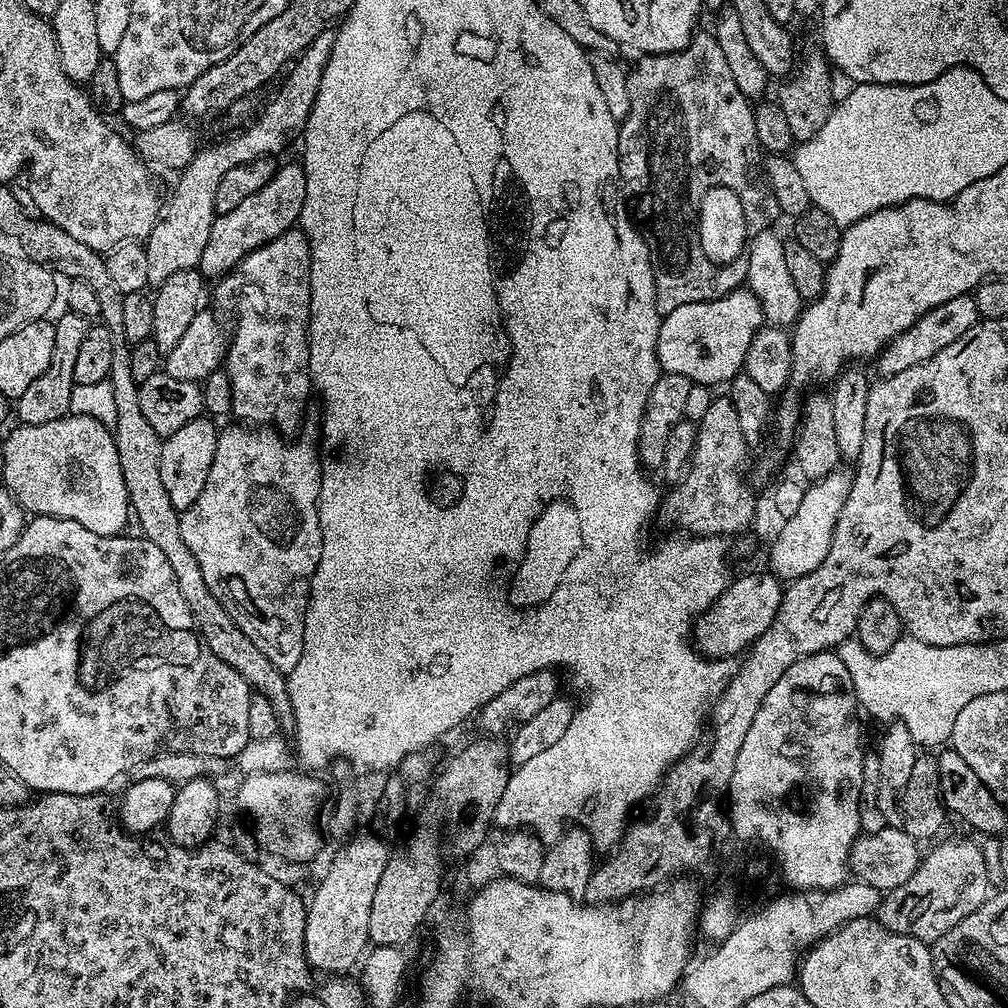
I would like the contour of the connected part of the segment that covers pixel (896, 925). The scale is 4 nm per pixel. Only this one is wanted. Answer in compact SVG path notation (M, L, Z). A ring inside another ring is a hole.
M948 840L921 859L917 868L911 869L910 882L898 886L880 901L878 919L888 932L899 936L918 938L933 945L946 930L958 926L962 918L974 914L990 895L988 889L988 864L984 852L968 840Z

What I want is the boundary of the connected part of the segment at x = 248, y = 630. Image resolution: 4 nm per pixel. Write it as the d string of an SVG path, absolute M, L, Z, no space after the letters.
M232 422L228 429L220 432L220 437L214 450L214 462L210 462L210 474L206 474L206 486L202 486L202 494L189 508L180 512L182 538L190 548L190 554L198 560L202 568L202 578L206 578L206 586L210 586L210 594L222 602L226 614L234 618L234 622L270 658L270 662L278 671L289 673L298 666L298 658L304 653L304 611L308 608L308 590L318 562L322 558L322 526L320 525L320 458L321 453L308 440L296 440L293 444L283 444L281 437L272 430L250 430L244 422Z

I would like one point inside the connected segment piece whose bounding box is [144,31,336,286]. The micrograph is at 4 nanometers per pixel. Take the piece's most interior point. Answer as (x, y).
(180, 234)

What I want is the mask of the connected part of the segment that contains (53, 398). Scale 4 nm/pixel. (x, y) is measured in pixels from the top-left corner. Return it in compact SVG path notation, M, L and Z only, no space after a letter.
M65 311L61 320L55 321L54 354L50 354L50 366L46 366L46 374L37 378L28 389L14 402L14 416L20 424L41 424L62 420L72 412L72 390L74 382L74 361L78 359L78 349L86 338L90 324L85 317Z

